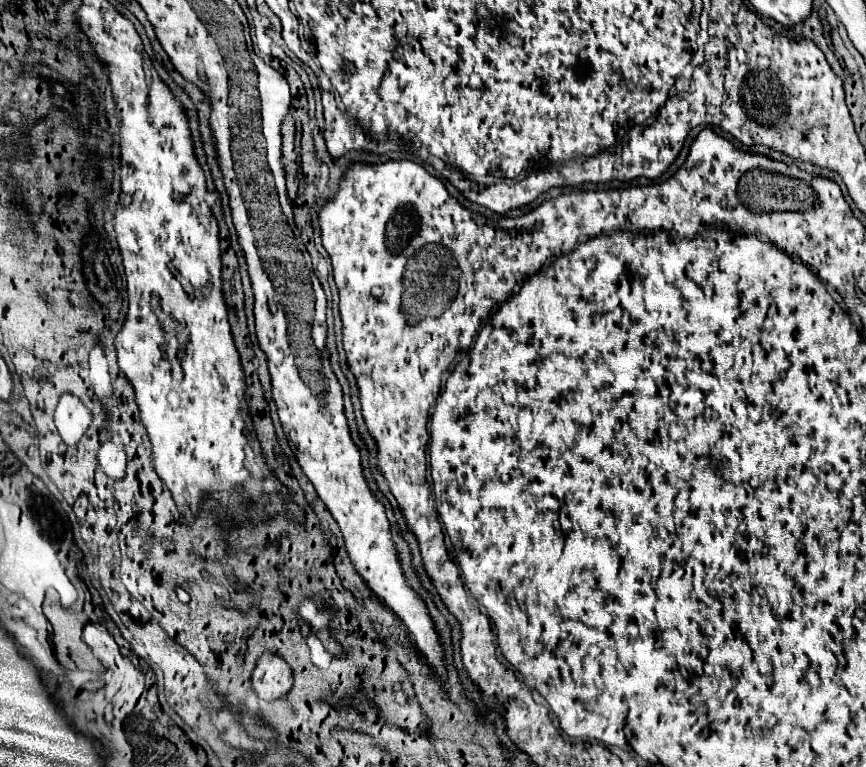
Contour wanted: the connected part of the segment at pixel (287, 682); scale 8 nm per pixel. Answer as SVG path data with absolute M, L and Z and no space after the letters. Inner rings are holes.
M263 654L251 676L253 688L263 700L277 700L293 686L293 672L285 660L273 654Z

